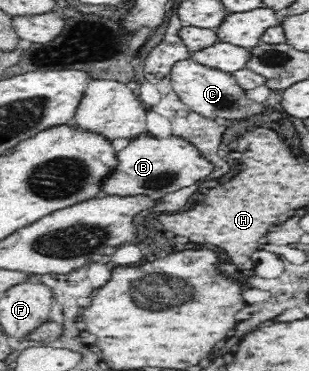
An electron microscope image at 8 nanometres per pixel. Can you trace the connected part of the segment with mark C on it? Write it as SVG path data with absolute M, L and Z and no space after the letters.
M191 58L176 61L173 64L170 80L172 81L172 88L177 92L181 102L195 113L212 120L222 117L229 119L229 124L233 120L246 120L249 123L249 118L258 118L264 111L259 102L247 98L245 89L239 87L233 74L201 65Z

